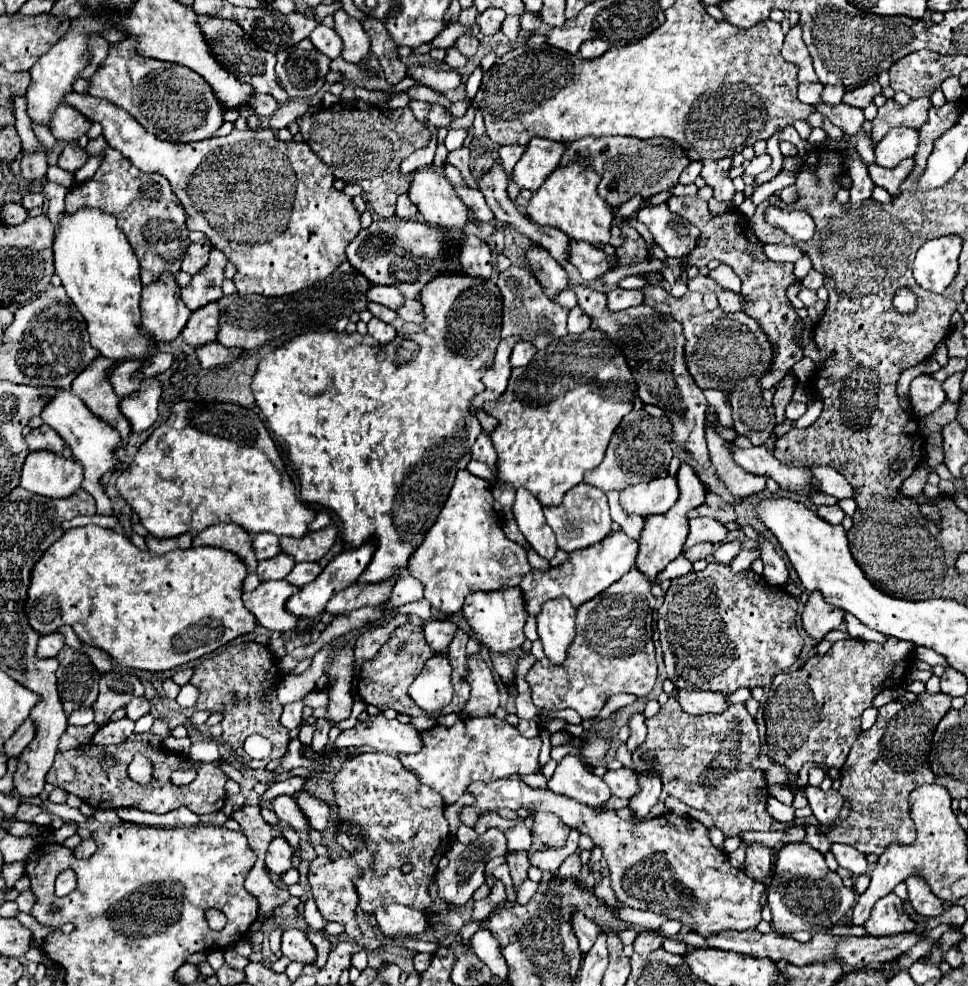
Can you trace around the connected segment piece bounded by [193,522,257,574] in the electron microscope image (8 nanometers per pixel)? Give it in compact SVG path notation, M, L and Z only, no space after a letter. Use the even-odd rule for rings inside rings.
M229 522L211 526L193 538L193 546L213 546L237 554L247 566L247 574L253 574L257 568L257 558L251 550L251 536L237 524Z

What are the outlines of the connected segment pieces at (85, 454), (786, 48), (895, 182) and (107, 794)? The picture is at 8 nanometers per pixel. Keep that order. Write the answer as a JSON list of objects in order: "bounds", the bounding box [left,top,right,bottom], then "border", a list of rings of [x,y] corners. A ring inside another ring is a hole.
[{"bounds":[41,388,121,516],"border":[[[57,388],[57,394],[51,396],[41,412],[41,418],[45,424],[49,424],[51,428],[55,428],[61,438],[67,442],[67,446],[73,450],[73,458],[83,466],[85,470],[85,478],[81,488],[87,490],[95,502],[97,502],[97,514],[105,514],[105,516],[113,516],[113,504],[107,498],[107,494],[103,492],[103,486],[99,484],[99,478],[117,464],[115,458],[115,448],[119,446],[121,438],[119,434],[107,426],[105,422],[99,422],[89,410],[87,406],[83,406],[83,402],[79,398],[75,398],[75,394],[71,394],[71,390],[67,388]]]},{"bounds":[781,26,817,82],"border":[[[791,26],[789,34],[785,36],[781,52],[783,52],[783,58],[787,62],[791,62],[799,68],[799,82],[817,82],[817,74],[813,70],[813,62],[811,62],[811,56],[807,52],[807,46],[801,40],[799,26]]]},{"bounds":[869,158,915,196],"border":[[[907,158],[903,160],[899,166],[895,168],[883,168],[883,166],[877,166],[877,164],[871,164],[869,166],[869,174],[873,178],[873,182],[881,188],[885,188],[889,194],[897,196],[901,194],[901,184],[903,180],[913,172],[913,166],[915,166],[915,160],[913,158]]]},{"bounds":[47,738,227,814],"border":[[[127,738],[123,744],[117,746],[83,744],[67,752],[57,752],[55,762],[47,774],[47,782],[69,794],[79,796],[89,806],[103,810],[121,808],[121,806],[133,806],[153,814],[167,814],[171,810],[177,810],[179,806],[187,806],[195,814],[209,814],[221,810],[225,804],[227,776],[221,770],[217,770],[213,764],[203,764],[197,768],[197,778],[189,786],[175,786],[169,776],[175,770],[189,770],[189,768],[191,764],[175,754],[169,754],[165,750],[155,750],[149,744],[141,744],[141,740]],[[137,752],[145,754],[155,766],[153,780],[147,786],[141,786],[127,776],[127,766]]]}]

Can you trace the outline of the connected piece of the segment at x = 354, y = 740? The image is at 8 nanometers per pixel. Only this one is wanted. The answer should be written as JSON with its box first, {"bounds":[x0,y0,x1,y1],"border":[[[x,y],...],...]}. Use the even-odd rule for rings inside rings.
{"bounds":[323,714,423,754],"border":[[[383,714],[371,716],[367,724],[357,724],[355,730],[357,736],[339,736],[335,744],[327,746],[323,753],[349,746],[371,746],[385,754],[417,754],[423,748],[423,738],[415,726],[387,720]]]}

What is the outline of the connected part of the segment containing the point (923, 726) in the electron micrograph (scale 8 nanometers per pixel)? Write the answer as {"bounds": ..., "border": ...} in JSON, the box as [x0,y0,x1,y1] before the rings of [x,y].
{"bounds":[827,692,951,854],"border":[[[923,692],[917,702],[891,702],[879,708],[879,716],[877,722],[861,732],[861,736],[857,738],[855,746],[851,748],[851,754],[847,758],[847,762],[841,768],[841,788],[839,794],[843,798],[849,800],[851,808],[849,808],[849,816],[845,820],[841,820],[841,824],[833,826],[827,830],[827,838],[831,842],[843,842],[843,844],[851,844],[857,850],[861,850],[863,854],[883,854],[885,846],[889,846],[891,842],[899,842],[899,844],[911,844],[915,840],[915,826],[909,818],[909,794],[911,790],[915,790],[921,784],[933,784],[935,782],[935,774],[931,770],[929,764],[929,754],[931,754],[931,742],[933,742],[933,734],[935,728],[939,724],[939,720],[945,716],[945,712],[951,708],[951,696],[947,694],[927,694]]]}

